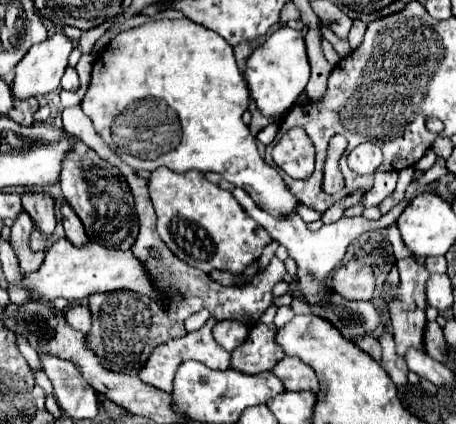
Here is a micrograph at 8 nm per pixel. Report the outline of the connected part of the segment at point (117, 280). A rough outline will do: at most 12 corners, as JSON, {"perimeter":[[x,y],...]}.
{"perimeter":[[60,239],[20,287],[78,301],[128,289],[166,301],[130,251]]}

